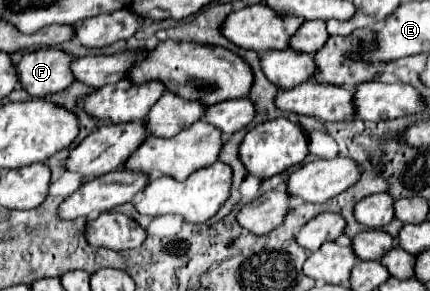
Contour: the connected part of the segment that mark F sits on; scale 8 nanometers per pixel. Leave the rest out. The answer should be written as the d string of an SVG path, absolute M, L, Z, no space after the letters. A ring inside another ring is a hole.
M39 48L23 54L17 64L17 76L23 90L33 98L45 98L67 88L73 82L71 56L55 48Z

